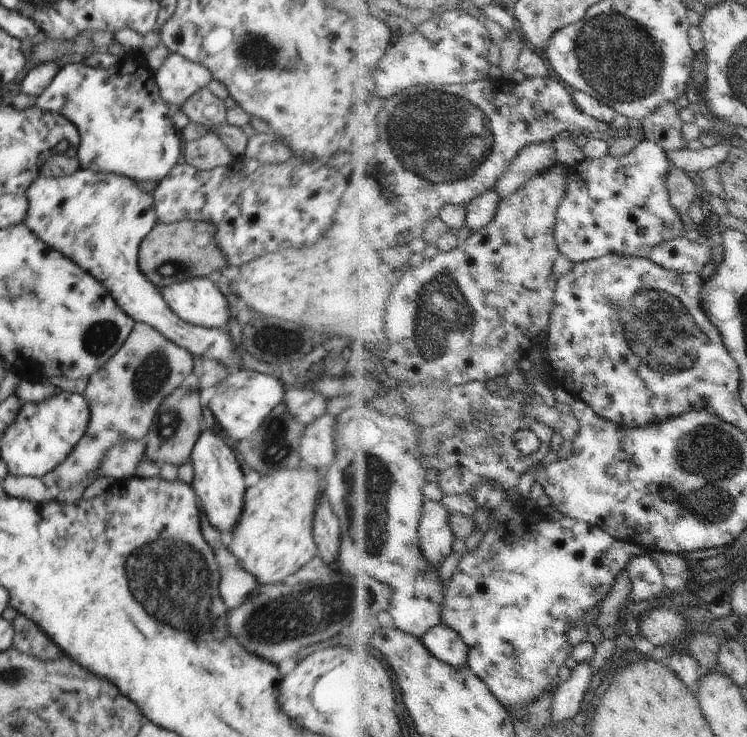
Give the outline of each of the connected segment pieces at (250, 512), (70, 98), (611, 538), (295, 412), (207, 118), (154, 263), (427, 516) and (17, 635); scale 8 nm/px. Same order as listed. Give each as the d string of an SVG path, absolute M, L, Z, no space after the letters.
M278 468L270 474L261 475L257 484L245 490L243 513L230 534L232 542L228 548L260 584L290 581L292 574L304 564L308 564L317 554L317 546L313 539L313 520L319 499L324 492L323 481L323 472L316 469Z
M126 27L114 36L115 40L129 49L114 66L108 69L93 68L85 62L66 60L41 95L32 98L20 93L12 100L12 105L17 109L31 105L41 111L58 113L67 118L79 130L80 142L76 158L80 169L122 175L136 181L156 181L158 184L174 165L182 161L180 142L172 120L174 109L160 96L155 73L144 64L145 56L141 52L143 35Z
M490 484L477 487L470 492L470 496L476 500L478 507L486 506L493 512L493 525L489 532L484 536L482 544L476 551L467 552L464 558L460 561L457 573L454 573L452 580L448 586L446 606L443 610L444 620L446 624L454 627L462 638L469 644L472 650L470 654L470 666L474 668L474 672L478 676L482 676L486 680L486 684L494 690L494 694L498 694L498 698L502 698L502 702L506 702L508 708L520 708L524 704L532 705L537 701L538 697L544 697L556 685L562 684L560 682L560 668L566 664L566 660L573 654L574 647L568 644L566 634L570 632L570 628L584 618L584 614L589 608L594 608L598 602L602 602L604 598L610 596L610 592L616 586L616 578L622 570L628 568L628 562L638 555L648 554L648 551L640 545L634 545L618 540L613 534L606 532L602 527L591 525L581 520L564 517L559 520L552 520L547 512L541 509L529 511L522 503L515 499L509 498L509 492L501 486L499 489L494 489Z
M300 386L287 387L283 403L289 409L290 414L303 426L324 415L328 400L316 391L300 388Z
M202 87L192 93L181 106L181 111L189 120L202 124L208 132L217 134L219 124L226 120L227 108L224 101L218 98L210 89Z
M184 219L176 223L158 223L149 232L139 248L139 269L158 289L184 282L186 279L204 278L210 274L216 274L226 266L229 266L227 256L215 242L215 226L211 222Z
M440 499L425 503L421 520L422 548L430 564L440 567L454 550L456 540L451 516L453 513Z
M16 616L12 620L14 624L14 642L13 646L22 654L32 654L40 660L54 660L62 656L62 650L26 616Z

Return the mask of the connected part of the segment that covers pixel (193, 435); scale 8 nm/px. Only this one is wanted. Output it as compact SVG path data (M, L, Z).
M188 383L177 386L168 396L165 396L165 400L154 413L154 420L150 432L147 434L144 448L146 456L156 463L170 462L179 467L182 463L190 461L192 449L203 430L200 391L193 389L192 384L188 385Z

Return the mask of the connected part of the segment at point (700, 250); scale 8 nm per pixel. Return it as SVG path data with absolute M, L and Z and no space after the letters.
M701 236L698 240L682 237L657 246L650 258L667 269L700 274L712 258L712 246Z

